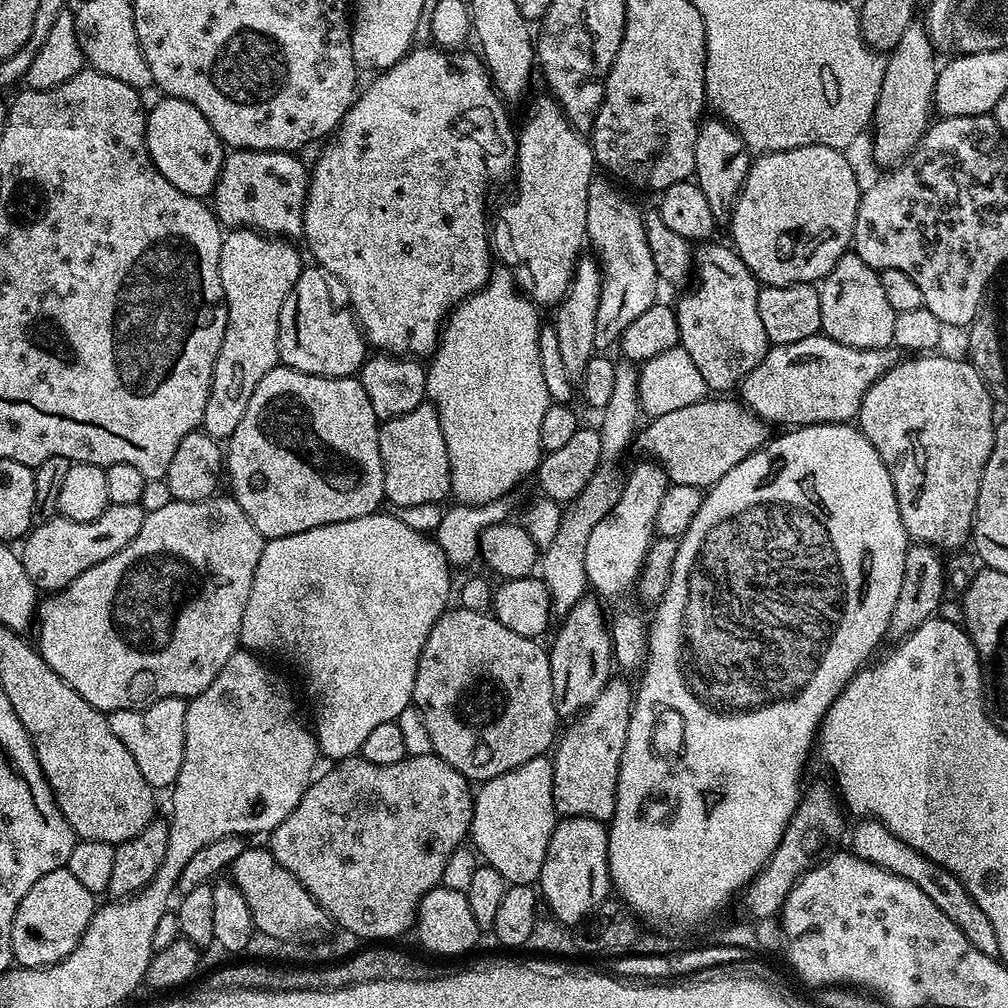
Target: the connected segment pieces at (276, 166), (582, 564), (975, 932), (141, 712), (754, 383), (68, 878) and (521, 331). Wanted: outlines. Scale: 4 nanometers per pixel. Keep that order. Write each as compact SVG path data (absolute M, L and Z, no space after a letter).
M232 150L224 157L214 189L216 219L225 229L254 228L258 232L296 238L304 231L310 168L291 152Z
M631 362L617 363L614 370L614 394L610 398L610 402L602 410L604 416L598 423L598 431L602 438L602 458L598 470L594 470L594 478L590 478L590 482L586 482L586 486L582 490L582 494L578 494L563 509L560 525L558 526L558 534L554 534L554 542L550 542L548 548L543 549L540 560L540 569L538 575L544 584L550 590L550 598L552 599L552 611L557 617L563 618L568 615L573 606L583 598L589 591L590 585L588 575L586 574L586 542L590 539L590 530L594 530L594 526L598 526L598 522L602 522L602 518L606 518L606 514L610 514L610 510L614 510L614 506L620 497L622 487L621 477L616 477L616 463L624 456L624 451L632 444L632 439L637 439L638 429L642 424L642 409L640 407L640 373L637 365Z
M860 818L855 823L856 825L853 828L851 825L850 828L852 855L871 864L882 866L902 878L910 878L910 882L914 882L918 890L926 890L934 906L938 906L938 910L942 910L942 914L946 914L946 918L950 918L950 922L954 922L954 926L958 926L958 930L962 930L962 934L966 934L966 938L970 938L970 942L974 942L974 946L978 946L982 954L999 957L998 937L994 935L994 926L990 918L986 918L982 906L974 902L966 886L962 886L962 882L953 872L926 858L920 852L915 852L906 842L902 842L902 838L895 836L882 821L875 818Z
M171 696L155 700L142 708L127 708L107 713L110 730L114 730L118 742L130 750L134 762L138 762L138 770L142 770L142 778L154 790L171 789L178 778L178 770L182 770L182 752L186 742L186 710L187 703L181 697Z
M817 334L802 342L769 347L762 362L738 385L738 396L748 409L769 425L843 424L860 415L864 395L902 359L901 349L842 346Z
M67 866L38 878L38 882L26 890L26 898L18 902L18 910L14 914L10 930L13 961L22 968L49 968L64 960L80 941L80 935L86 930L97 907L97 897L86 890L74 874L70 874Z
M497 267L489 277L487 284L473 296L469 296L463 303L456 305L452 309L441 333L440 343L437 344L434 355L427 365L428 381L426 390L427 399L436 406L436 413L440 415L442 422L442 432L446 438L446 452L450 458L450 478L452 479L451 499L457 504L485 504L494 502L498 498L515 493L515 488L523 482L524 479L531 477L540 466L542 449L542 418L546 415L546 410L550 403L548 391L546 390L546 381L542 379L542 362L538 358L538 340L542 321L538 313L537 305L528 299L527 295L522 294L515 279L511 267Z

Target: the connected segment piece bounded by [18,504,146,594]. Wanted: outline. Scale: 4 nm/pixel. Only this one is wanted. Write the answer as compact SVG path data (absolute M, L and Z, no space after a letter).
M109 504L94 522L74 522L65 516L57 515L45 524L36 524L23 537L18 555L22 566L26 566L26 574L35 582L37 589L48 594L55 594L63 590L67 584L74 582L78 574L90 570L90 566L98 566L110 554L118 554L122 546L126 546L142 530L142 522L146 515L140 504L118 506Z

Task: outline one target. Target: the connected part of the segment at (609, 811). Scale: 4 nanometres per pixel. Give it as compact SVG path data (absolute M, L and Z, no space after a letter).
M613 678L608 685L594 698L594 702L584 709L579 716L571 721L568 729L559 733L551 753L552 762L552 793L556 803L556 811L561 817L585 816L595 820L611 821L616 805L616 791L618 790L618 770L622 762L622 750L626 750L626 730L632 713L634 699L633 685L626 681Z

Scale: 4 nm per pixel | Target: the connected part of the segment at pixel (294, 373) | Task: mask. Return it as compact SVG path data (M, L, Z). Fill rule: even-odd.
M277 366L271 368L254 386L254 394L250 394L250 402L246 406L246 414L242 414L242 422L234 428L234 434L226 441L226 480L232 483L230 495L233 500L246 510L246 518L254 522L254 530L263 536L265 541L274 538L286 538L290 534L302 534L302 530L314 530L318 526L326 526L334 522L346 522L350 518L362 518L372 512L381 511L384 499L384 471L382 470L382 454L378 446L381 421L374 414L374 406L370 406L370 398L366 398L366 390L362 390L359 379L350 376L315 376L299 372L293 368Z

